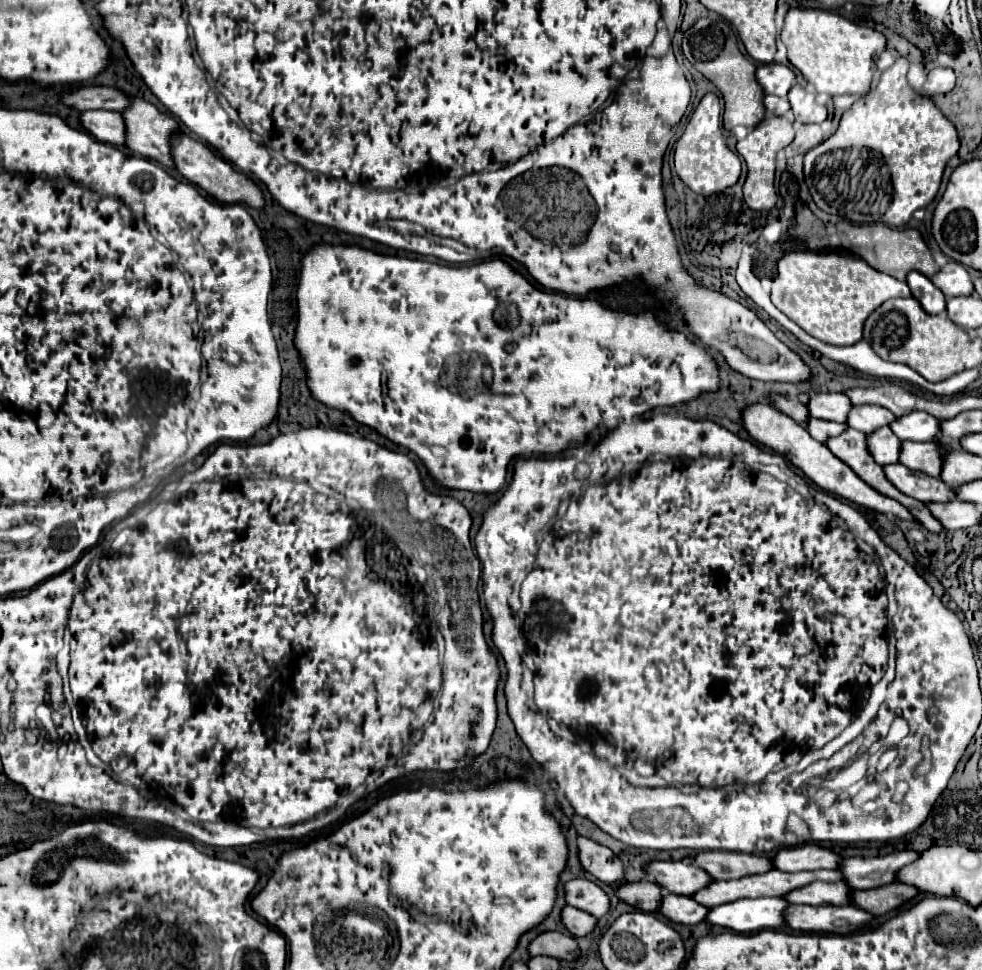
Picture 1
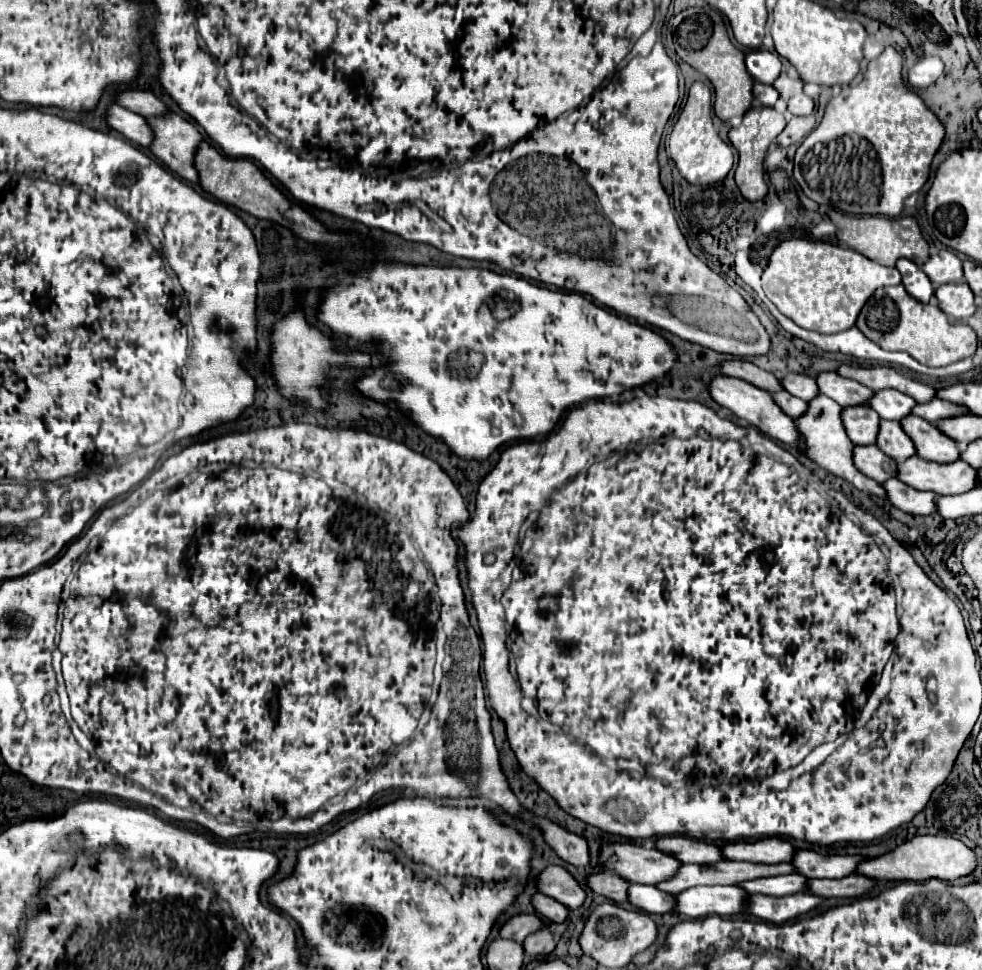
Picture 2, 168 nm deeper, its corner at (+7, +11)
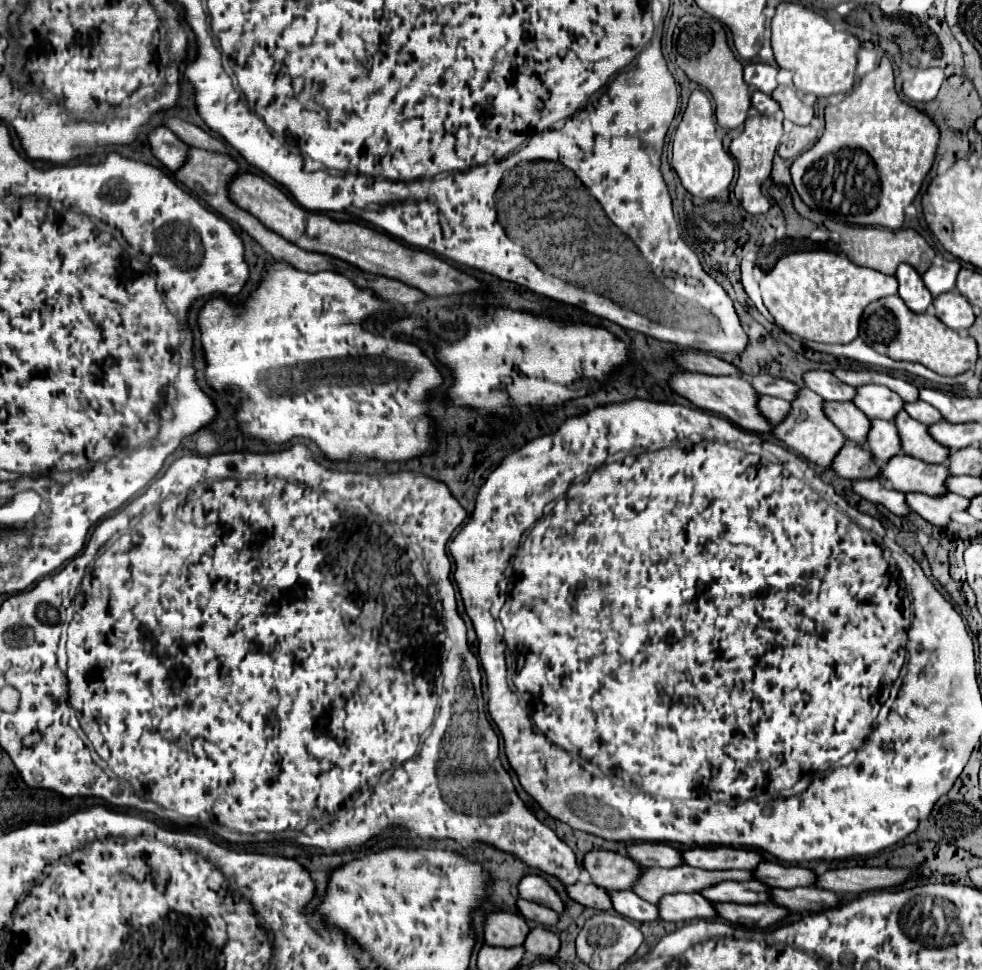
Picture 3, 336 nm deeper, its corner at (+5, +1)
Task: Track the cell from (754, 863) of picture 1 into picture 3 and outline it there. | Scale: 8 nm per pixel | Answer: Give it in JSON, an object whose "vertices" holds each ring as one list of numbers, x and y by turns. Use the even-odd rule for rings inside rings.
{"vertices":[[630,843,626,855,642,867,676,867,682,865,680,851,666,843]]}

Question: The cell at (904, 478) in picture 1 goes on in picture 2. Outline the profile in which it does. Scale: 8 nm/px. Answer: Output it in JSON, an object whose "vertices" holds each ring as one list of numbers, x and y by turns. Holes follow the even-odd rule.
{"vertices":[[858,445,854,447,854,463,862,473,884,483,898,475,898,463,894,463,878,445]]}

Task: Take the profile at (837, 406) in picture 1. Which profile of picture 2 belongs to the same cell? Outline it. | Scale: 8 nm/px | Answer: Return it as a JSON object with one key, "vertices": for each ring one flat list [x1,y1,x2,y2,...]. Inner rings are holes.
{"vertices":[[788,373,782,379,782,385,786,387,788,393,792,393,794,397,802,399,802,401,812,401,814,397,818,397,820,389,816,385,816,377,812,375,798,375,798,373]]}

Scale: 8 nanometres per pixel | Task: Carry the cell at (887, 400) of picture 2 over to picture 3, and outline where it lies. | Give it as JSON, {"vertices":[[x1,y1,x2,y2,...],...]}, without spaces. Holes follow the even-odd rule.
{"vertices":[[860,385,852,403,864,411,868,419,888,419,892,421,902,409,902,399,884,385]]}

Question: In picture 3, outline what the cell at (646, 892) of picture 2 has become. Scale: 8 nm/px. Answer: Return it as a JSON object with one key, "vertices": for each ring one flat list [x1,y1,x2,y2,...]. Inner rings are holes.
{"vertices":[[624,889,624,891,612,891,608,893,610,895,610,901,612,901,612,907,616,913,628,917,628,919,634,919,634,921,640,921,640,923,646,923,646,921,656,921,658,919,658,907,640,899,634,891,630,889]]}

